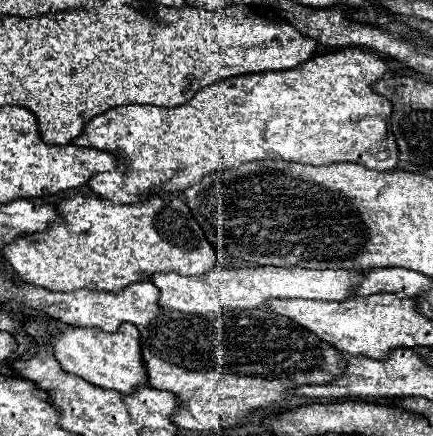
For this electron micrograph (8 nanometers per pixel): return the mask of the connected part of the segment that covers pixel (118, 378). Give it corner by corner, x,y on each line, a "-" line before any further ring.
130,322
122,324
120,330
114,334
100,328
70,328
58,336
54,352
66,372
82,376
84,380
100,388
130,394
136,392
140,386
148,386
148,370
144,366
140,350
140,332

